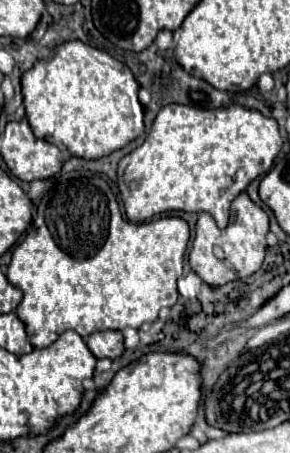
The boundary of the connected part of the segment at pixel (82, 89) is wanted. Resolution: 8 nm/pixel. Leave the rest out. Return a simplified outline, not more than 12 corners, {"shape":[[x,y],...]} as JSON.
{"shape":[[66,41],[22,75],[44,141],[98,159],[144,134],[132,71]]}

